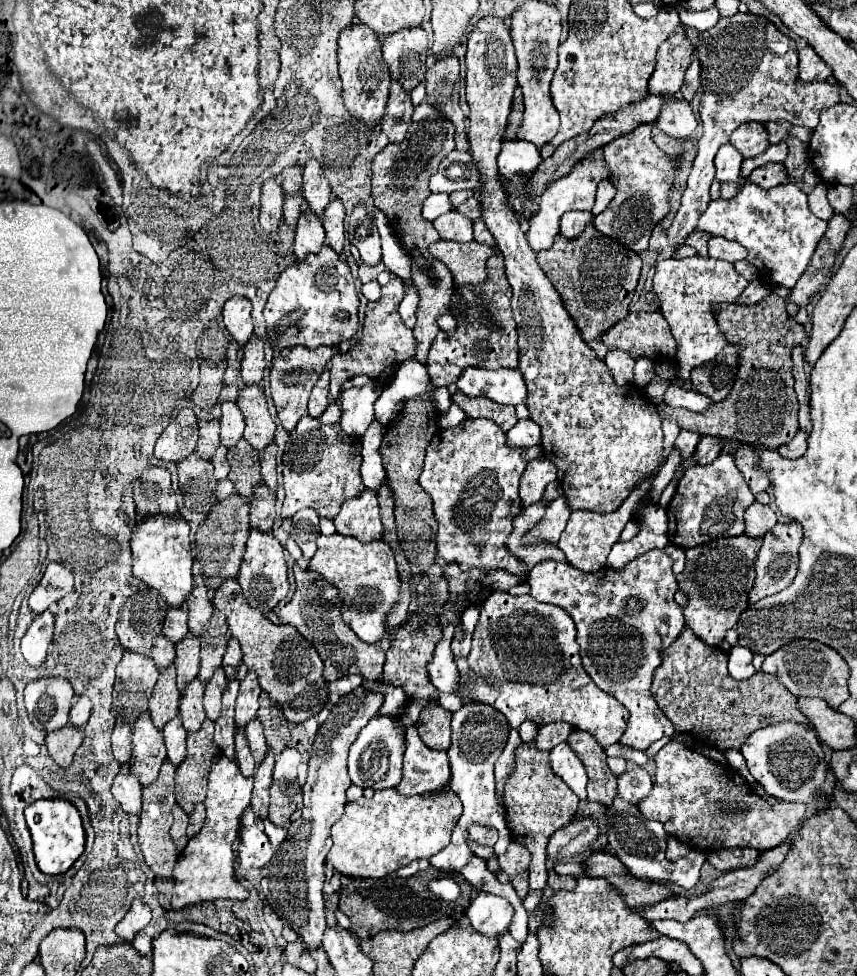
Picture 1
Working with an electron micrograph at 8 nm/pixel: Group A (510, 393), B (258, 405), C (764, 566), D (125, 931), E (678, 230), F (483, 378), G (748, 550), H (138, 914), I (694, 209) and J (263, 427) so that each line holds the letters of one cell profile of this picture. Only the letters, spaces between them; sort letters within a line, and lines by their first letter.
A F
B J
C
D H
E I
G

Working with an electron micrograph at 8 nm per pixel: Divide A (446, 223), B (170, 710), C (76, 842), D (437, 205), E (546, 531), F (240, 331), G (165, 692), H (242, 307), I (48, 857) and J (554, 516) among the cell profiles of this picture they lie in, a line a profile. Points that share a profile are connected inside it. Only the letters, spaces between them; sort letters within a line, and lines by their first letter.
A
B G
C I
D
E J
F H

